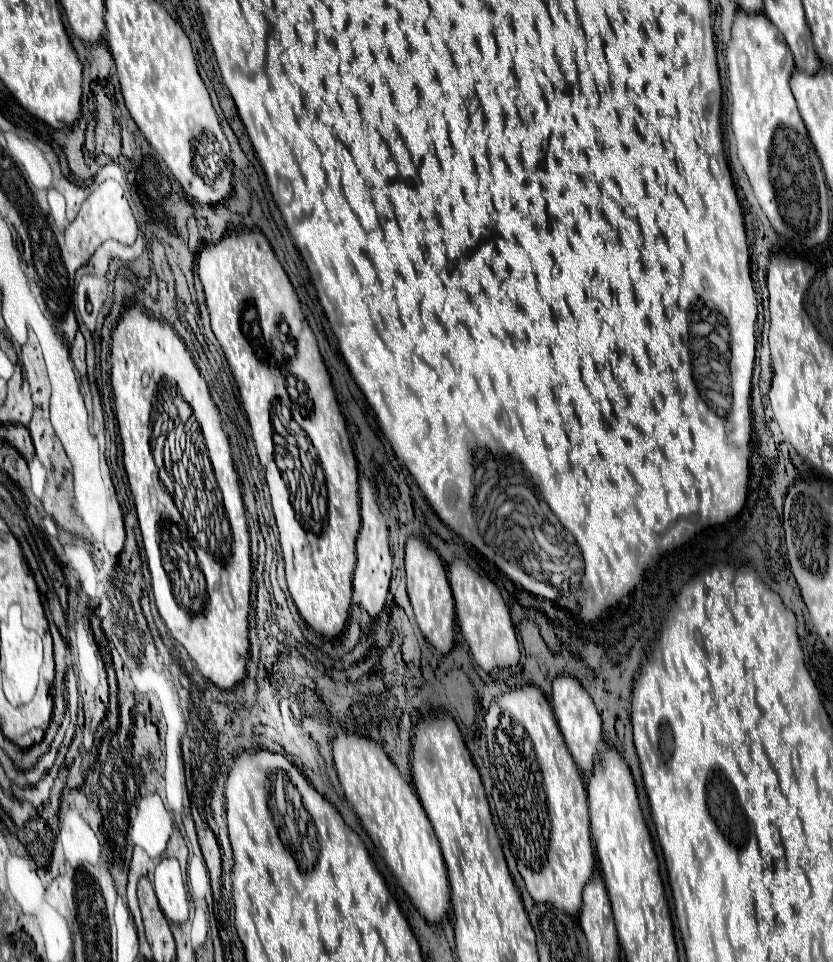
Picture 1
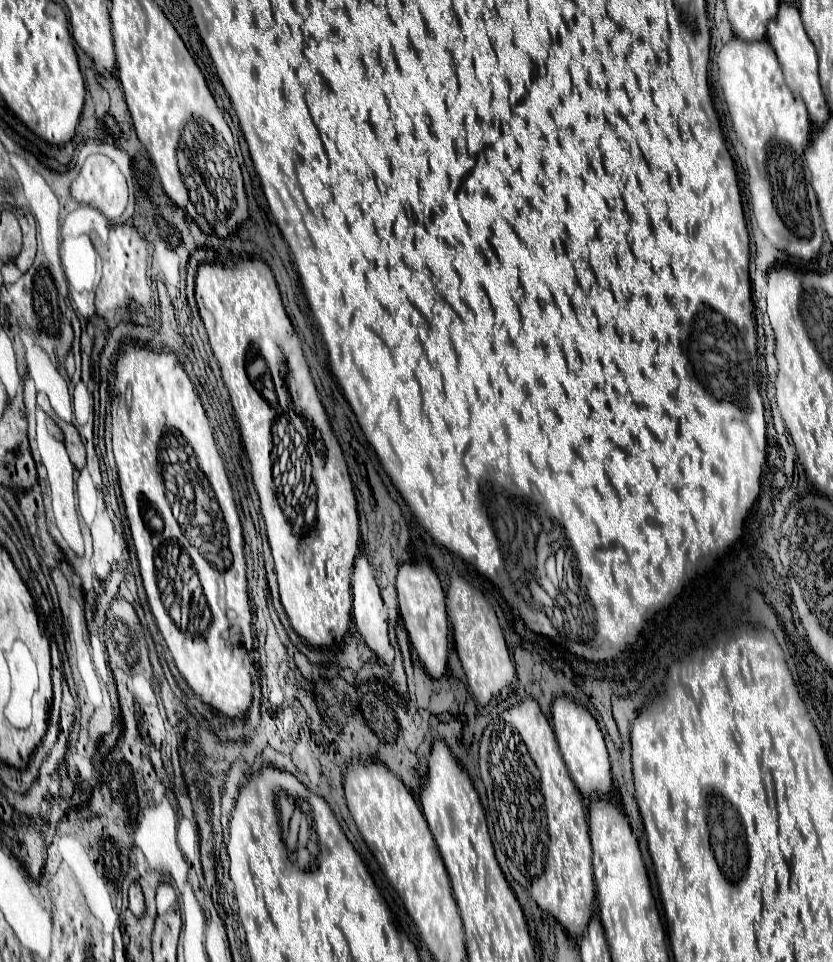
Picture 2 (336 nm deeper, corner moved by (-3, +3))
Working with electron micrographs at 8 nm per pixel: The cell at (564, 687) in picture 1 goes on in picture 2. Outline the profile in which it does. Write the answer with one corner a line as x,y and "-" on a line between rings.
560,695
556,697
554,705
552,705
552,727
560,745
560,751
564,755
566,767
570,771
572,781
576,783
576,787
580,789
582,795
588,793
598,793
598,795
606,795
612,789
612,773
610,773
610,759
608,759
608,751
606,751
606,743
604,743
604,735
596,723
596,719
574,699

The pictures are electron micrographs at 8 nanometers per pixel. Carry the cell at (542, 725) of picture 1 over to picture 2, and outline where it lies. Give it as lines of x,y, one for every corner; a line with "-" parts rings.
528,697
516,707
506,711
506,721
510,727
518,731
522,741
526,743
540,775
544,777
544,797
548,797
548,857
544,857
544,873
530,881
528,891
540,909
552,913
562,927
570,933
570,937
578,937
584,933
594,903
594,871
592,871
592,845
588,835
588,821
582,803
582,795
576,789
570,773
560,757
560,749
556,745
556,737
548,719
544,717
540,705

